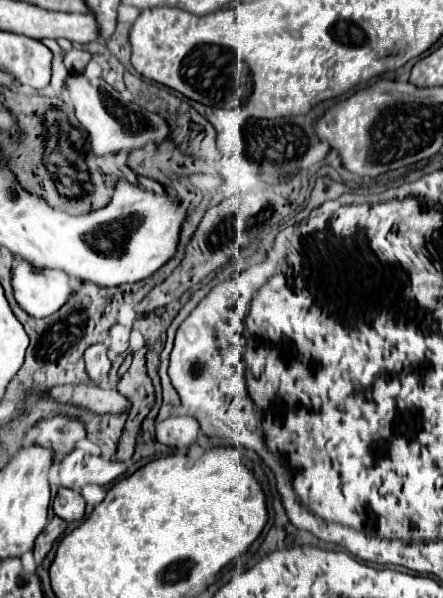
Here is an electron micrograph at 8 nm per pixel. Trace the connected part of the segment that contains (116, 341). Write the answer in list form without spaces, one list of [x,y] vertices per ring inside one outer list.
[[[114,325],[114,327],[110,329],[110,335],[112,335],[112,347],[110,347],[110,349],[112,349],[116,355],[124,353],[124,351],[128,349],[128,343],[130,343],[130,329],[124,327],[124,325]]]

